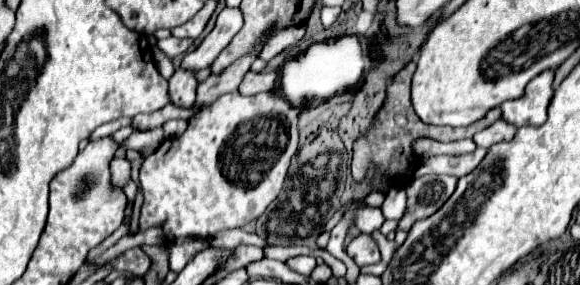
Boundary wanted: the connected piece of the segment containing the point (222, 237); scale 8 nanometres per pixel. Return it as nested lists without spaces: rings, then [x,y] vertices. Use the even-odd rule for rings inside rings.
[[[237,227],[237,229],[219,231],[215,237],[211,237],[209,243],[211,243],[213,247],[227,247],[227,249],[233,249],[233,247],[237,247],[237,245],[241,245],[241,243],[245,243],[245,245],[257,245],[257,247],[267,245],[267,241],[261,239],[259,235],[247,233],[247,231],[239,229],[239,227]]]

